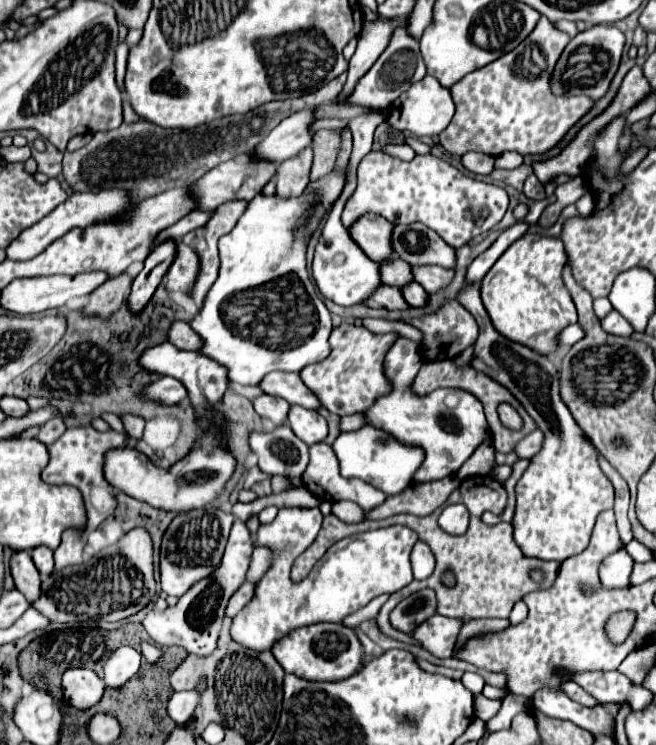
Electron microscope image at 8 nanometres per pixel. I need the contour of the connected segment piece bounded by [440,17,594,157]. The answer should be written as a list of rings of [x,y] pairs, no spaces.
[[[540,19],[530,37],[514,51],[502,55],[490,65],[476,69],[450,87],[456,113],[450,125],[440,133],[440,145],[462,157],[468,151],[480,151],[498,157],[506,151],[520,155],[544,155],[554,149],[566,133],[594,107],[588,97],[562,97],[550,89],[556,59],[560,59],[570,37],[558,31],[548,19]]]

